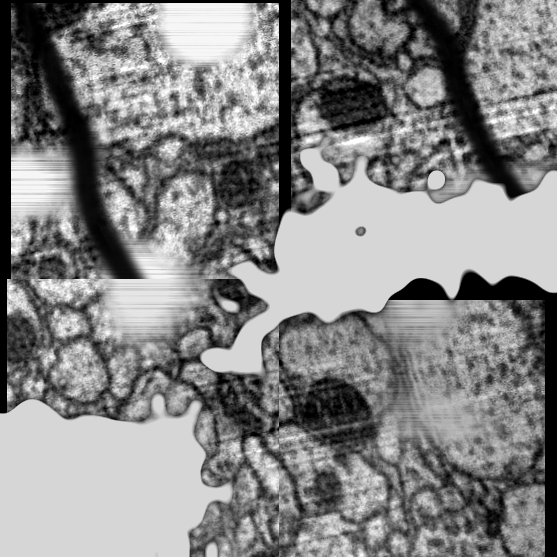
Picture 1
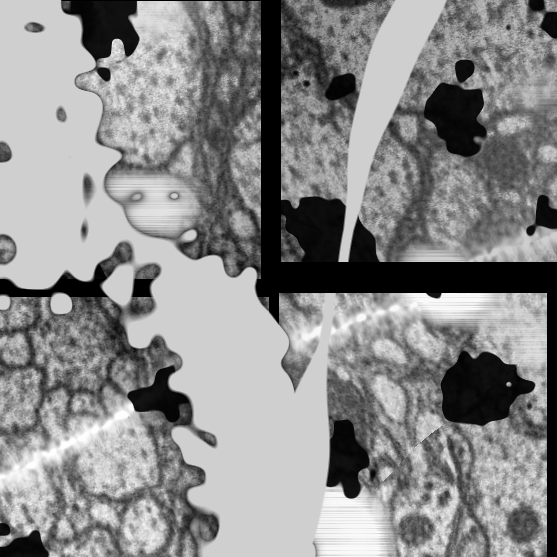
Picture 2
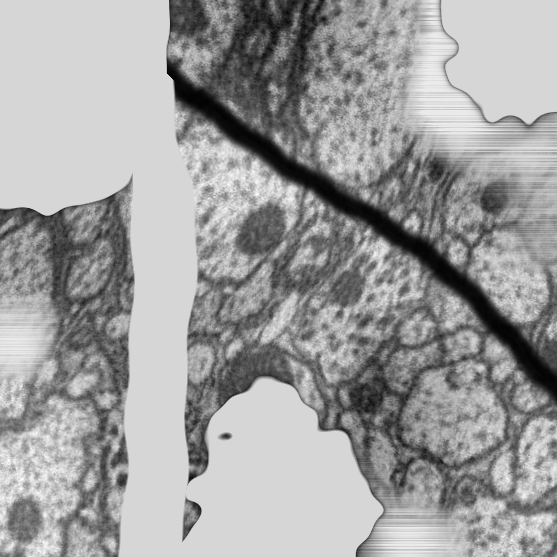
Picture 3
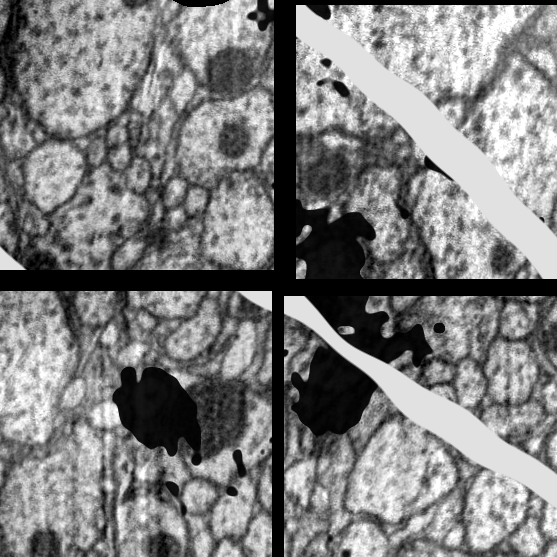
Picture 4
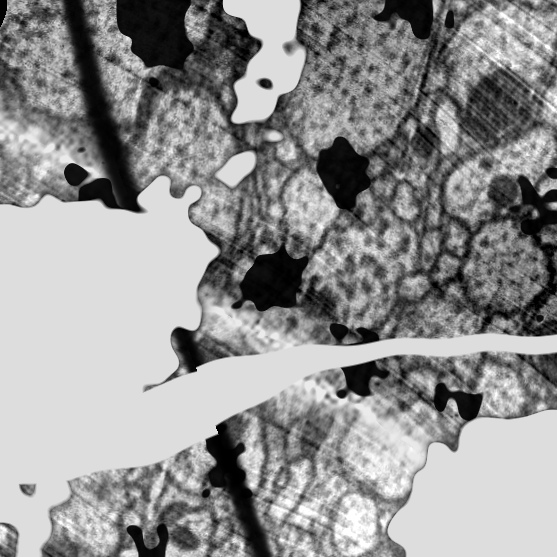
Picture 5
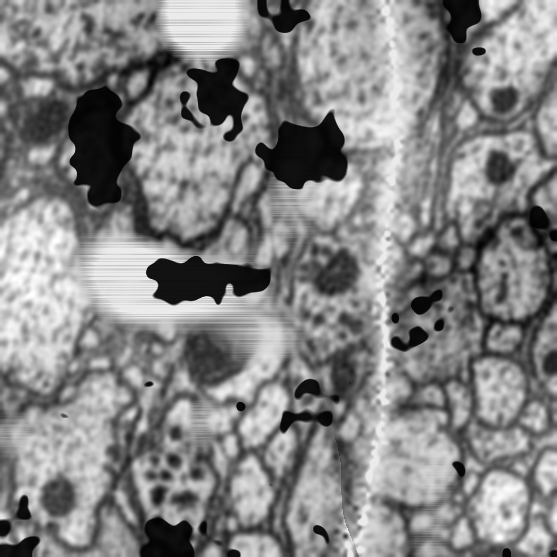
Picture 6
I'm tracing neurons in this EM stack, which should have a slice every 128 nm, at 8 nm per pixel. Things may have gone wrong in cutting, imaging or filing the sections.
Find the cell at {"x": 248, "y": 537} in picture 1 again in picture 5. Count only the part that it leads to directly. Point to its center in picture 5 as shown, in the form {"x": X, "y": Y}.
{"x": 302, "y": 555}

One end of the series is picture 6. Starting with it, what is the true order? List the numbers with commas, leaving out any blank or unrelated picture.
6, 2, 4, 3, 5, 1

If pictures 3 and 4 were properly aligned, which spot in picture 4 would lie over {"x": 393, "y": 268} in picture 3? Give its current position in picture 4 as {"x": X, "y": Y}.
{"x": 90, "y": 261}

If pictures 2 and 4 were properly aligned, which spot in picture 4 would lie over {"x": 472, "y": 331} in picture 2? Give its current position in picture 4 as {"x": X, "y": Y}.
{"x": 74, "y": 323}

